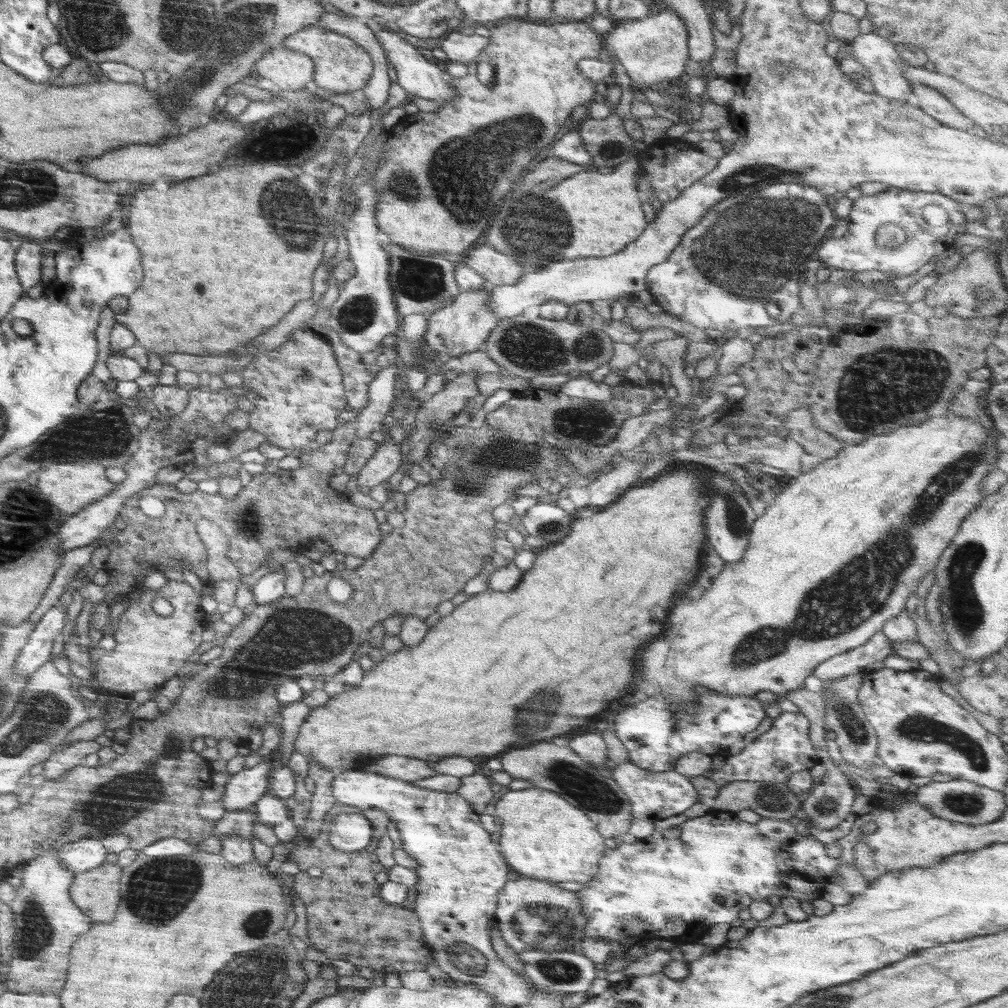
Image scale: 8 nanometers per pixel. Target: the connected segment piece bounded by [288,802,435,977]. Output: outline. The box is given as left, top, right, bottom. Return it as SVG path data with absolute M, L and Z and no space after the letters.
M337 802L328 812L326 819L332 821L332 818L340 813L352 814L354 812L363 814L372 825L372 838L366 848L357 850L355 853L347 853L335 849L328 840L328 832L323 829L316 839L307 838L296 843L288 860L292 859L300 869L299 874L295 876L295 893L303 899L306 905L307 914L307 936L312 946L318 951L322 951L328 958L328 962L332 959L342 959L365 965L365 960L374 957L385 958L386 964L380 964L385 968L386 973L380 974L384 977L388 972L402 971L424 971L428 962L435 964L433 960L433 952L426 945L424 933L422 933L421 922L418 915L412 910L407 910L400 905L388 905L382 901L381 886L375 881L375 876L383 870L382 864L377 859L375 853L380 837L387 832L386 825L389 823L389 816L386 811L377 808L359 809L350 805Z

